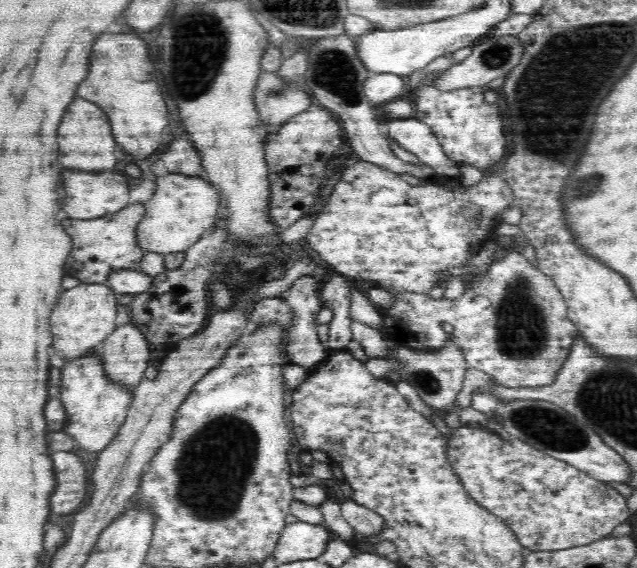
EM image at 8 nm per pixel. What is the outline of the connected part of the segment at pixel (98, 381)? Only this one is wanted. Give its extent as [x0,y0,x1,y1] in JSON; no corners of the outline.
[61,352,133,454]

